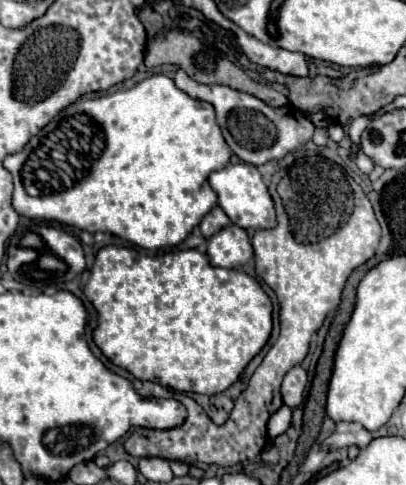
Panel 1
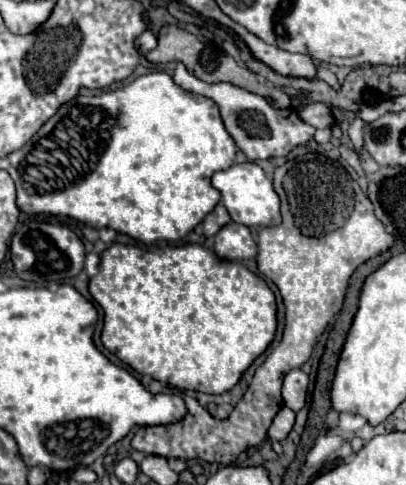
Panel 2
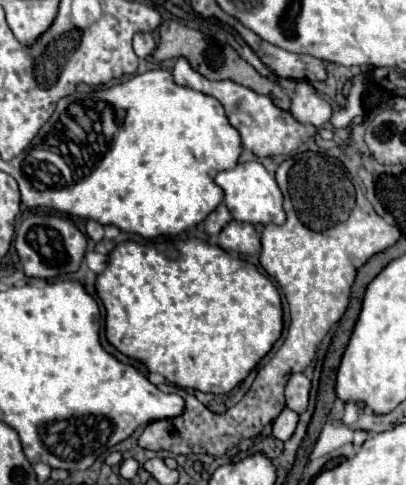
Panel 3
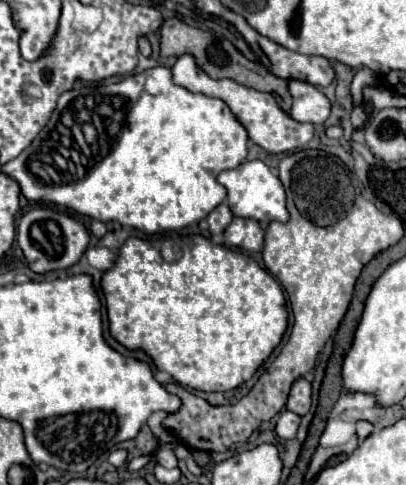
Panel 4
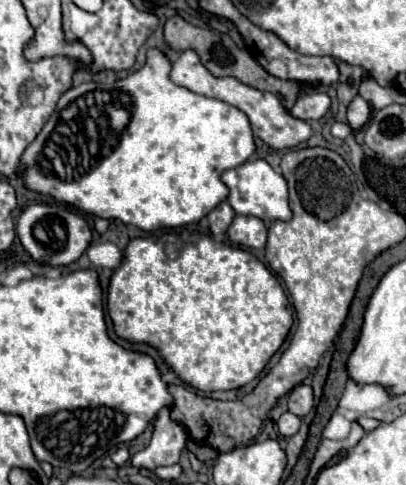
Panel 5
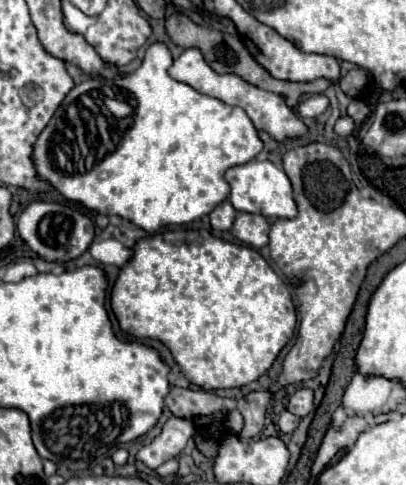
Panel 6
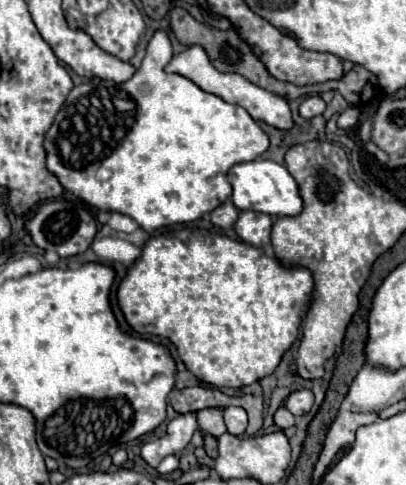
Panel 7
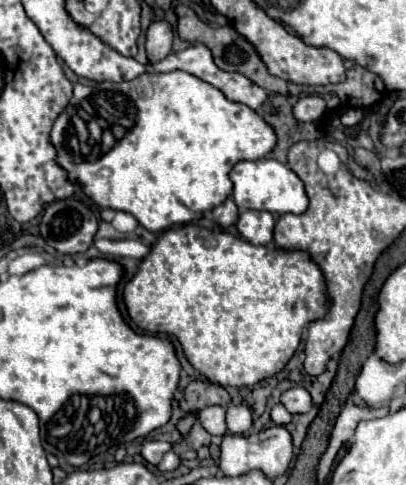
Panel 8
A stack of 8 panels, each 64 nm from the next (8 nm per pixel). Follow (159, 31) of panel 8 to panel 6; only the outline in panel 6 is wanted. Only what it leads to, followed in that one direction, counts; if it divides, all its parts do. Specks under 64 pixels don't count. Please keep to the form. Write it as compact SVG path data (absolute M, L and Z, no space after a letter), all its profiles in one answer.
M156 42L146 50L144 62L136 72L132 72L128 76L122 76L122 78L116 78L116 80L86 80L86 82L74 86L66 94L66 98L62 100L62 104L54 112L52 120L42 130L42 134L38 136L38 140L32 148L32 164L36 168L36 176L40 180L48 182L66 200L80 202L84 208L106 214L106 216L120 216L124 220L130 220L132 224L136 224L138 228L142 228L150 234L168 226L168 224L188 224L192 220L198 220L198 218L210 214L230 194L230 186L224 180L224 172L232 166L238 166L238 164L244 164L244 162L252 160L262 150L262 142L258 140L258 132L252 126L252 120L248 118L248 114L242 108L228 106L222 100L216 100L212 96L204 96L204 94L196 92L194 88L190 88L188 84L182 84L182 82L176 82L174 78L170 78L168 68L170 68L172 62L172 54L169 48L163 43Z

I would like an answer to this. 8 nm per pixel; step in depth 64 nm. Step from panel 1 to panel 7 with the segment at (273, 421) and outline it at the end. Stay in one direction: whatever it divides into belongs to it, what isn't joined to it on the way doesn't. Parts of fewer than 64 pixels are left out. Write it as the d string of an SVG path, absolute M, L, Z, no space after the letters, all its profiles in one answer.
M280 406L280 408L276 410L276 414L274 414L274 422L276 422L276 426L278 426L280 430L286 430L286 428L294 426L294 416L292 416L284 406Z

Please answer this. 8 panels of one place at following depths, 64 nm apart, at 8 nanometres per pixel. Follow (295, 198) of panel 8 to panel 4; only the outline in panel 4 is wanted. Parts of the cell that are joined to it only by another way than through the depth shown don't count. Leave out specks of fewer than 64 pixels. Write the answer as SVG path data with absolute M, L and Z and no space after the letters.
M262 160L242 162L234 170L224 170L218 174L218 182L228 190L228 206L230 206L234 216L252 218L252 220L262 222L262 224L268 224L272 220L278 220L278 222L288 220L284 186L282 186L280 178L274 176Z

